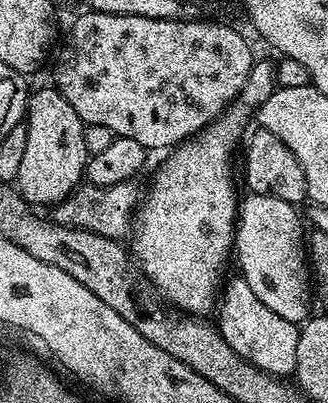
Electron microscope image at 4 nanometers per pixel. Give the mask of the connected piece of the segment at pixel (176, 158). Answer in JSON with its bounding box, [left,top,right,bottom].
[129,59,277,317]

